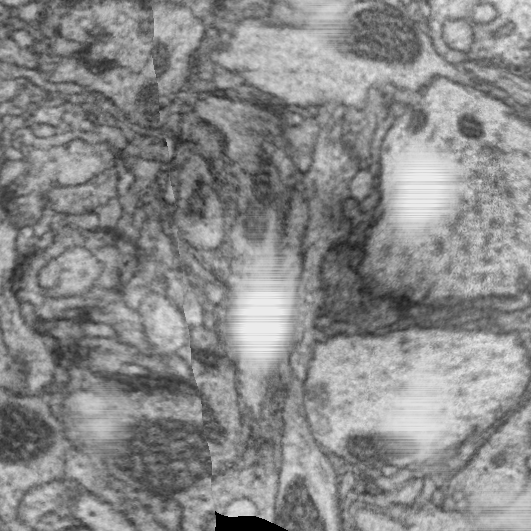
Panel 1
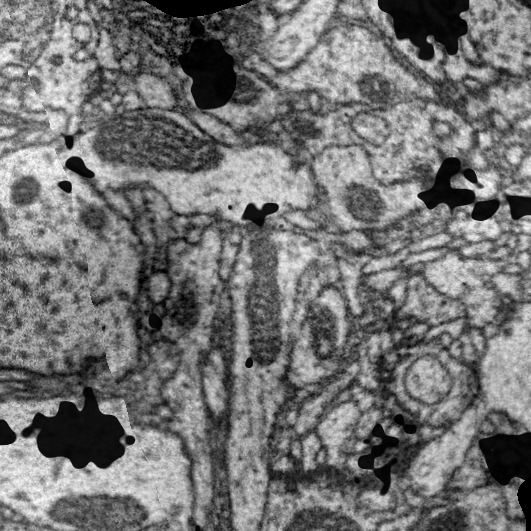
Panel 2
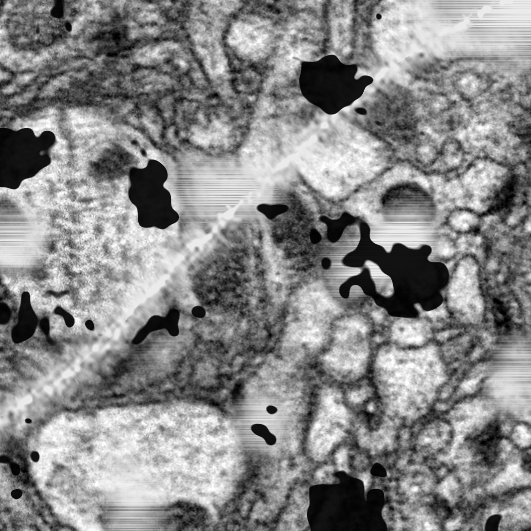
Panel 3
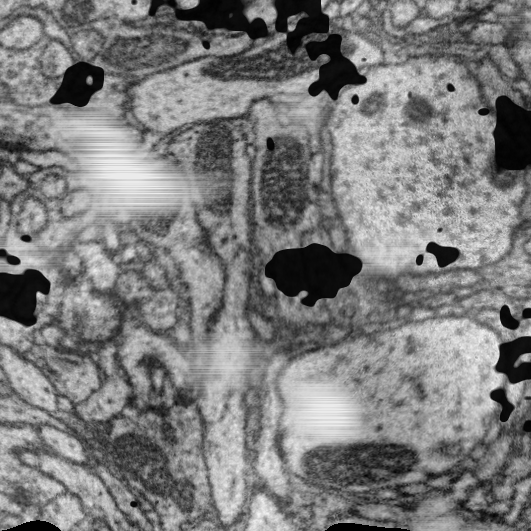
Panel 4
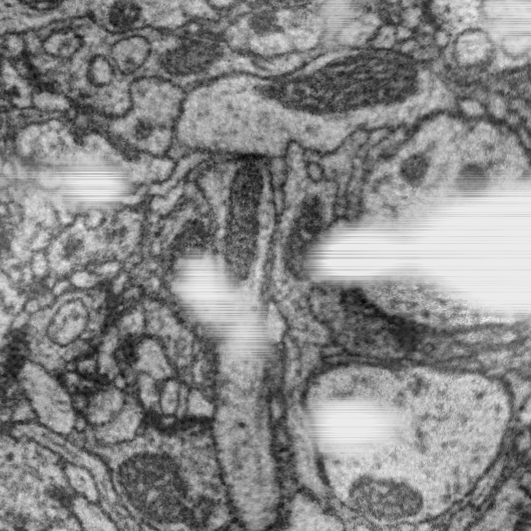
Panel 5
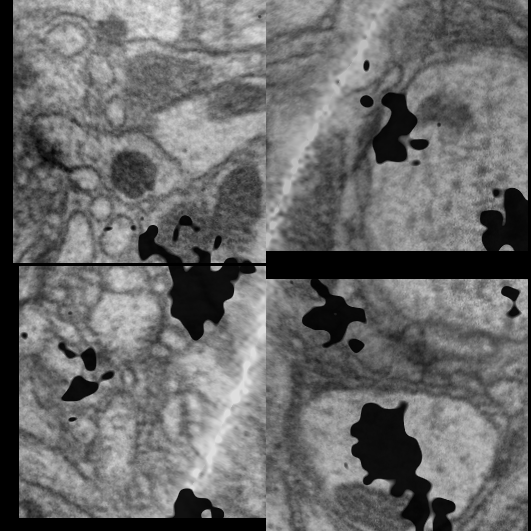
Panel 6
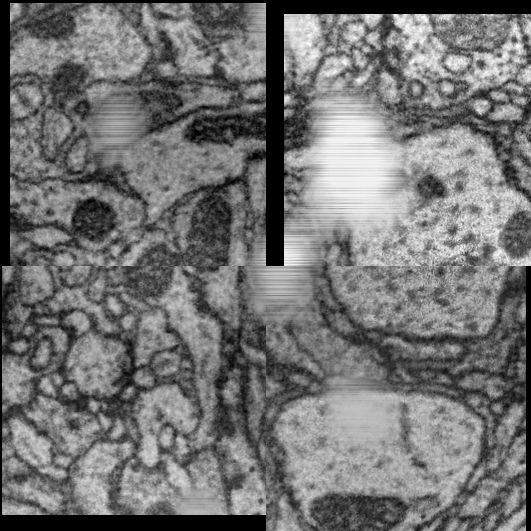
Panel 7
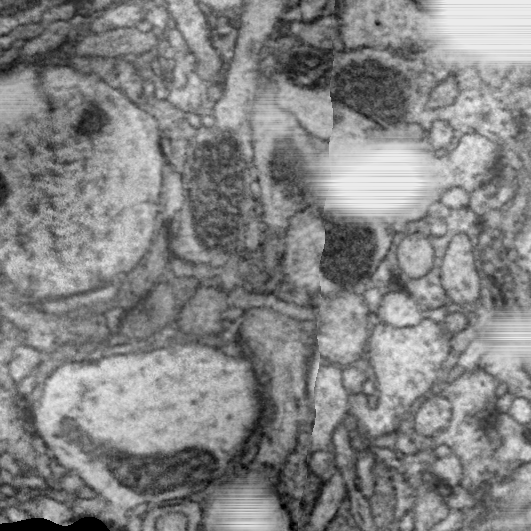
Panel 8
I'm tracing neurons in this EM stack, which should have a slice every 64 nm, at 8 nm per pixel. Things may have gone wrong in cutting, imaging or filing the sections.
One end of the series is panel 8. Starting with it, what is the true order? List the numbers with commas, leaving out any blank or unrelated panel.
8, 3, 6, 7, 4, 5, 2, 1

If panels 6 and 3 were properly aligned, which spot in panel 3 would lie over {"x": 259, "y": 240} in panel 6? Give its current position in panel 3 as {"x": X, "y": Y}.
{"x": 275, "y": 265}

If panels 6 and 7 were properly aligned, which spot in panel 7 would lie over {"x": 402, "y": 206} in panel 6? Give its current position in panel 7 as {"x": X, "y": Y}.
{"x": 383, "y": 263}

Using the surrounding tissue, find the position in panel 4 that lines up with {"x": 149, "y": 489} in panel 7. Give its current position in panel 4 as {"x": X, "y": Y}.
{"x": 144, "y": 443}

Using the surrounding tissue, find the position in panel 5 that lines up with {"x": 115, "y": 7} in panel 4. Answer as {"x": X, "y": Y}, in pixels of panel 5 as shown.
{"x": 156, "y": 14}

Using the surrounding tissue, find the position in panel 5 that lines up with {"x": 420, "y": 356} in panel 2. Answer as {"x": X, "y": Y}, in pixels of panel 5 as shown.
{"x": 80, "y": 296}

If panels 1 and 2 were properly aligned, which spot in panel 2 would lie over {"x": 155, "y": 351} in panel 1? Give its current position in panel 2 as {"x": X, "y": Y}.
{"x": 343, "y": 443}

